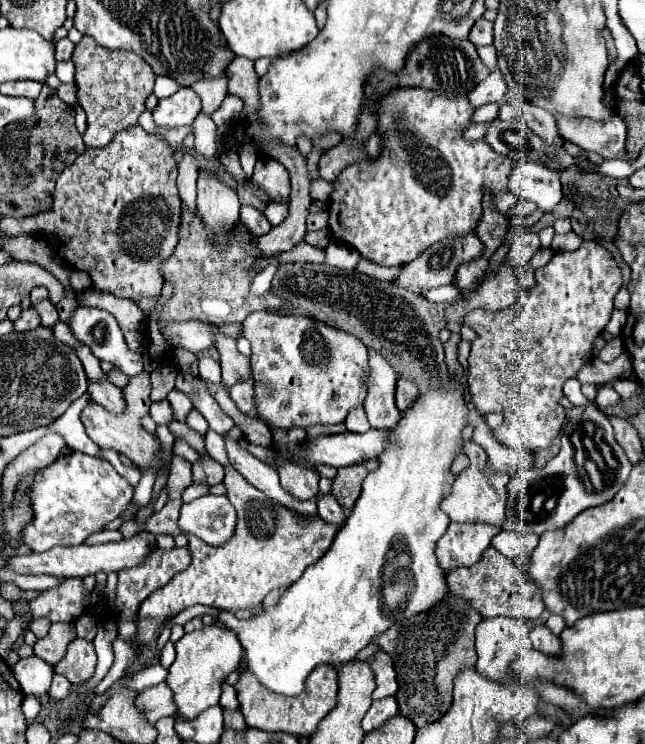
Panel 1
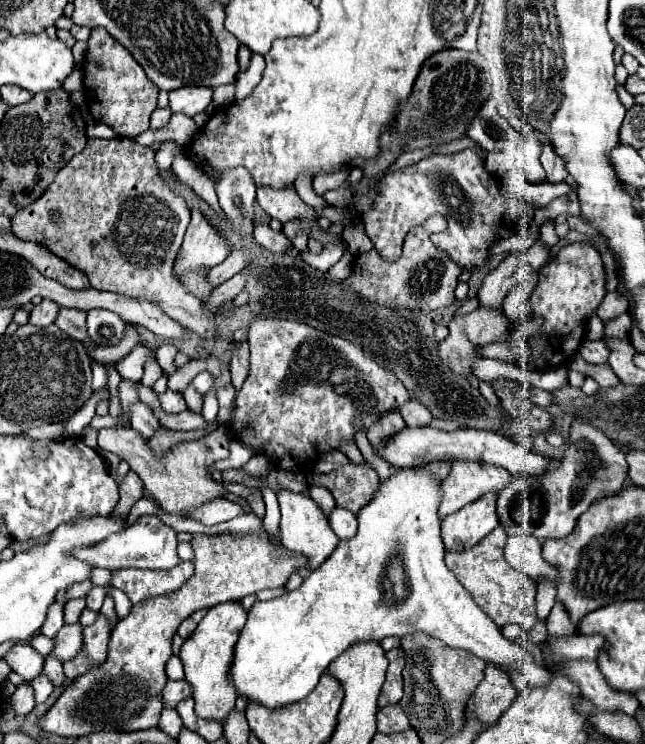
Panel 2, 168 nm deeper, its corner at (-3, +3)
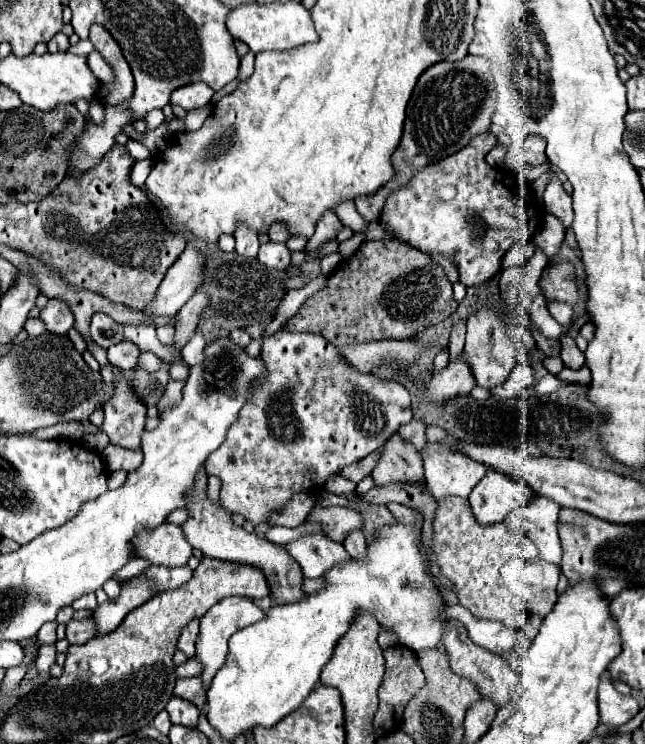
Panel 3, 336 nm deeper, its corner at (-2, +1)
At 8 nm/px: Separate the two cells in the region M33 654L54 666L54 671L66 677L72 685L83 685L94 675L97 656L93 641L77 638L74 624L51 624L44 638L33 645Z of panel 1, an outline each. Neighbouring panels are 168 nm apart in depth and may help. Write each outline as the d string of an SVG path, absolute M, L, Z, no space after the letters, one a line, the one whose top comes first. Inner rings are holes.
M58 622L51 624L44 638L38 638L33 645L33 654L44 659L48 664L56 666L65 657L68 644L77 639L74 624Z
M77 638L68 644L65 657L54 666L54 671L66 677L72 685L83 685L94 675L97 656L93 641Z

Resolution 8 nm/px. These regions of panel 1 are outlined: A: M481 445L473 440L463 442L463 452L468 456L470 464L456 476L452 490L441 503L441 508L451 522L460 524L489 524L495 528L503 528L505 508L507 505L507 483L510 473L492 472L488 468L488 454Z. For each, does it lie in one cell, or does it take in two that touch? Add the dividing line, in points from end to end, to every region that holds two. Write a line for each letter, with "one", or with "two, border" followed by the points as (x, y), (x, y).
A: one

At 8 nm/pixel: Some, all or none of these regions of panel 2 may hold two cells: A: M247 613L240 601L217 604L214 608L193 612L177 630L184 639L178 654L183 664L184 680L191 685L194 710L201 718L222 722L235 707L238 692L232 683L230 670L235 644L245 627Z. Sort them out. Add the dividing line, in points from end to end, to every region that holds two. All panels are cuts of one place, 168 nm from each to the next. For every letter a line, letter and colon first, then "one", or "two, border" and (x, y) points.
A: two, border (208, 609), (194, 630), (184, 639)

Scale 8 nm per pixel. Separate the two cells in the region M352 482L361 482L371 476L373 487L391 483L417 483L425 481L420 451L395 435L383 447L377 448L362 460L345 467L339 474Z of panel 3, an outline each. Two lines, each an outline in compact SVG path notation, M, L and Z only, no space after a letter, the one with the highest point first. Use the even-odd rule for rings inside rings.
M395 435L383 446L381 459L371 474L373 487L391 483L417 483L425 481L420 451Z
M383 447L377 448L376 451L371 452L370 455L365 456L362 460L350 464L350 467L345 467L339 474L347 480L352 482L361 482L362 479L366 479L367 476L371 476L374 468L377 466L378 460L381 459Z

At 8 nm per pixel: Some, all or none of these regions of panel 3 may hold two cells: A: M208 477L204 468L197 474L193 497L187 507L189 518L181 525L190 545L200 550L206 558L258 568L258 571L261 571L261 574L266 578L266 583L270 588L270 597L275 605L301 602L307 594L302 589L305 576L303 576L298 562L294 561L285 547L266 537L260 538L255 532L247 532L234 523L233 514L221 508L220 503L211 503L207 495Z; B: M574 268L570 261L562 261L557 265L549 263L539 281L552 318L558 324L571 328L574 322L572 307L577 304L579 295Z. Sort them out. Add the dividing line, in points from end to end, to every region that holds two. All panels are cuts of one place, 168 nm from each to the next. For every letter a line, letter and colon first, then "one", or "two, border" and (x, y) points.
A: one
B: two, border (547, 299), (554, 298), (565, 301), (572, 306)

